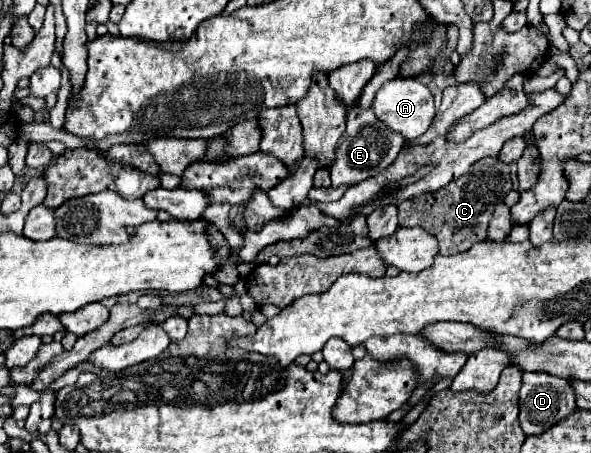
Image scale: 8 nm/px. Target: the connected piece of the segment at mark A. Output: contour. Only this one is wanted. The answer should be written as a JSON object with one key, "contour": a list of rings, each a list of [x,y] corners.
{"contour":[[[397,77],[393,81],[387,81],[377,91],[377,95],[371,103],[371,109],[375,111],[375,115],[381,123],[385,123],[391,131],[401,133],[407,141],[423,135],[435,117],[435,105],[433,105],[431,91],[413,77]]]}

